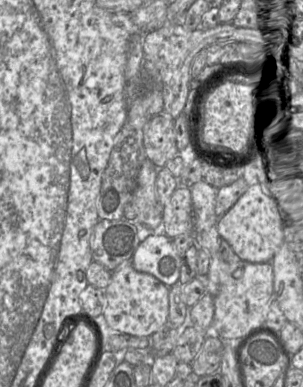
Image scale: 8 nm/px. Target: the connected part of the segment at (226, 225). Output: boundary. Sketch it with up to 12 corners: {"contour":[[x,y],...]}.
{"contour":[[255,183],[219,218],[240,259],[270,263],[287,239],[286,213]]}

